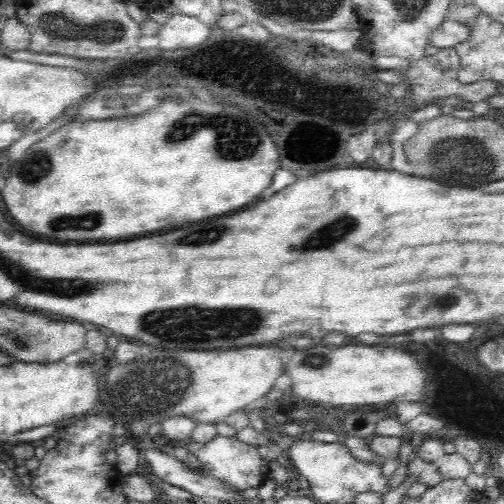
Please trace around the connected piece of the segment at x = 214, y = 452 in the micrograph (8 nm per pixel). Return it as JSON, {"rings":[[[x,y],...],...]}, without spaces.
{"rings":[[[216,436],[205,444],[191,442],[187,450],[196,456],[209,475],[238,492],[246,488],[258,489],[268,479],[268,463],[261,458],[257,448],[250,444],[243,444],[234,438]]]}

